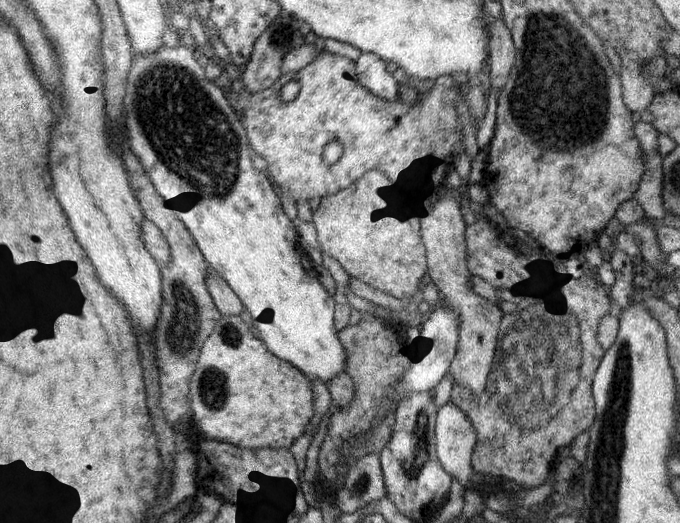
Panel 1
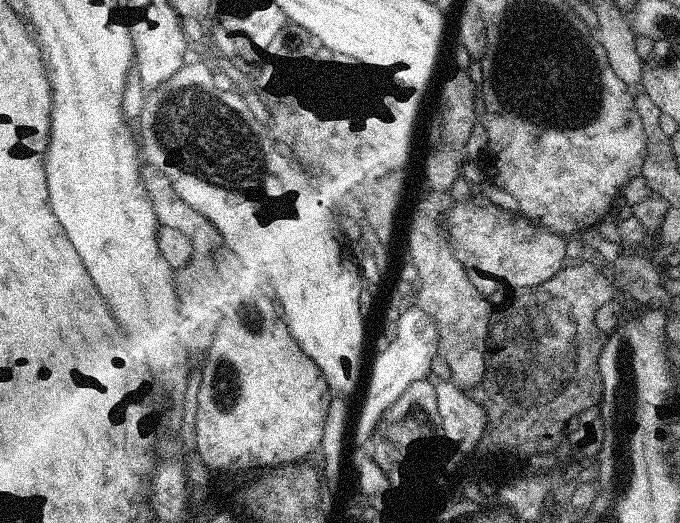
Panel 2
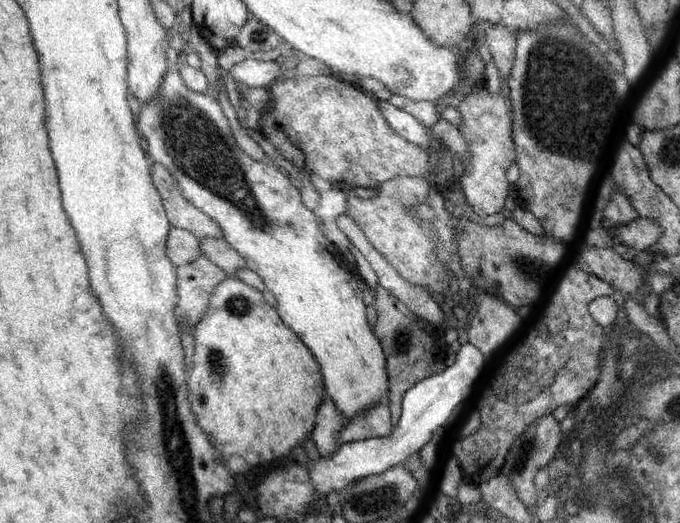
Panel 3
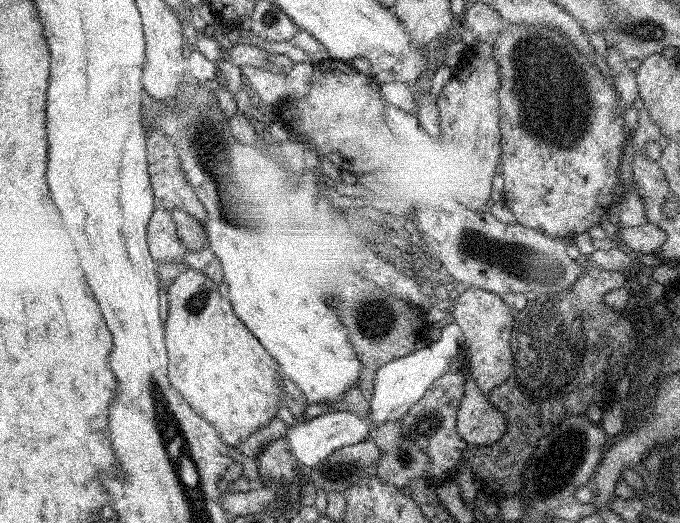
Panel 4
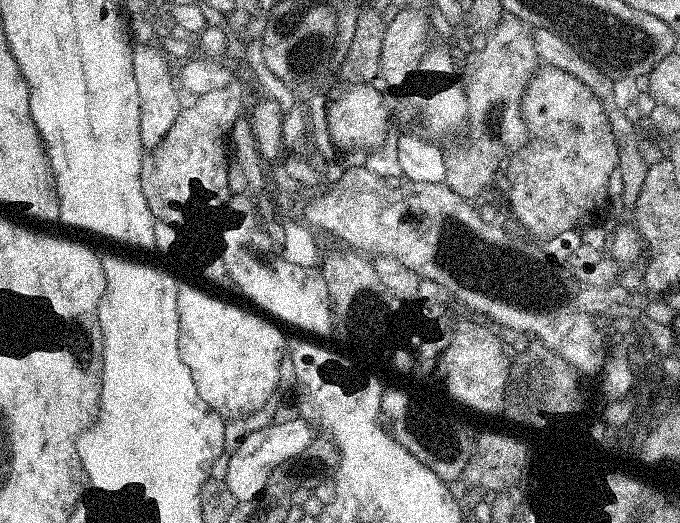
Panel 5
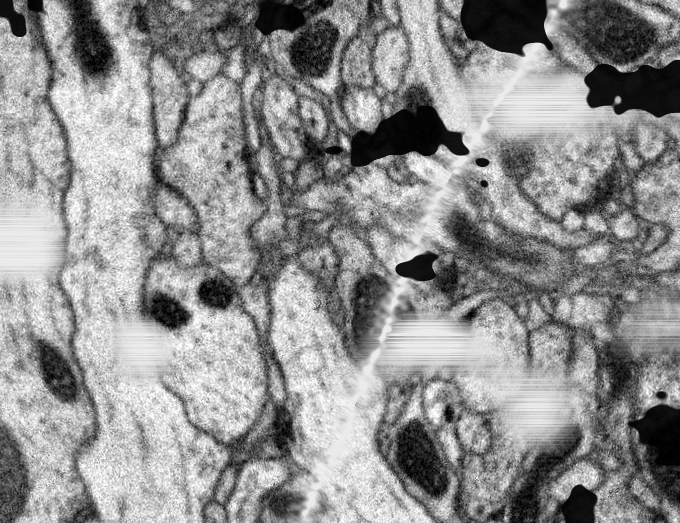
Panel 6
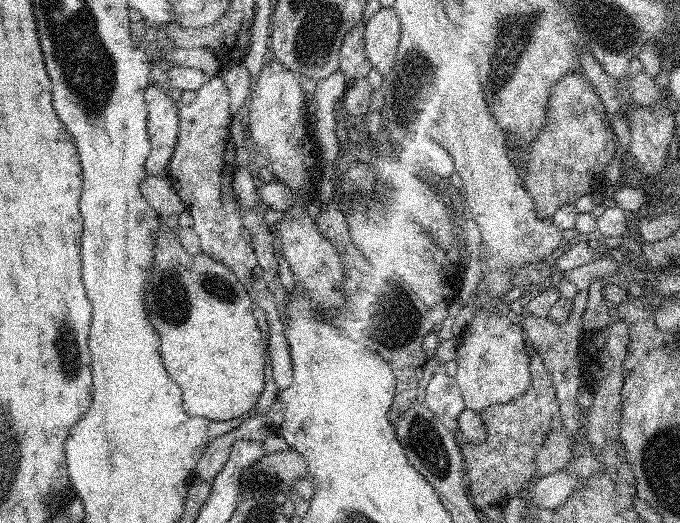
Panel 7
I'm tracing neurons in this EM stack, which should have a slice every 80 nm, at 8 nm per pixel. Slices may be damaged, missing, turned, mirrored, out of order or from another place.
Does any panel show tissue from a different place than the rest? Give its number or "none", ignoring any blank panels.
none

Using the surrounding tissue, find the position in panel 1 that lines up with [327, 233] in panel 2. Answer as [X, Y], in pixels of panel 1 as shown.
[293, 256]

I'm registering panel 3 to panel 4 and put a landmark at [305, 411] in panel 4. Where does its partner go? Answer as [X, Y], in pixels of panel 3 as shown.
[331, 436]

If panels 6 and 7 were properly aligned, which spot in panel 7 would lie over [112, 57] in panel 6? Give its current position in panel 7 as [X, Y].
[107, 73]

